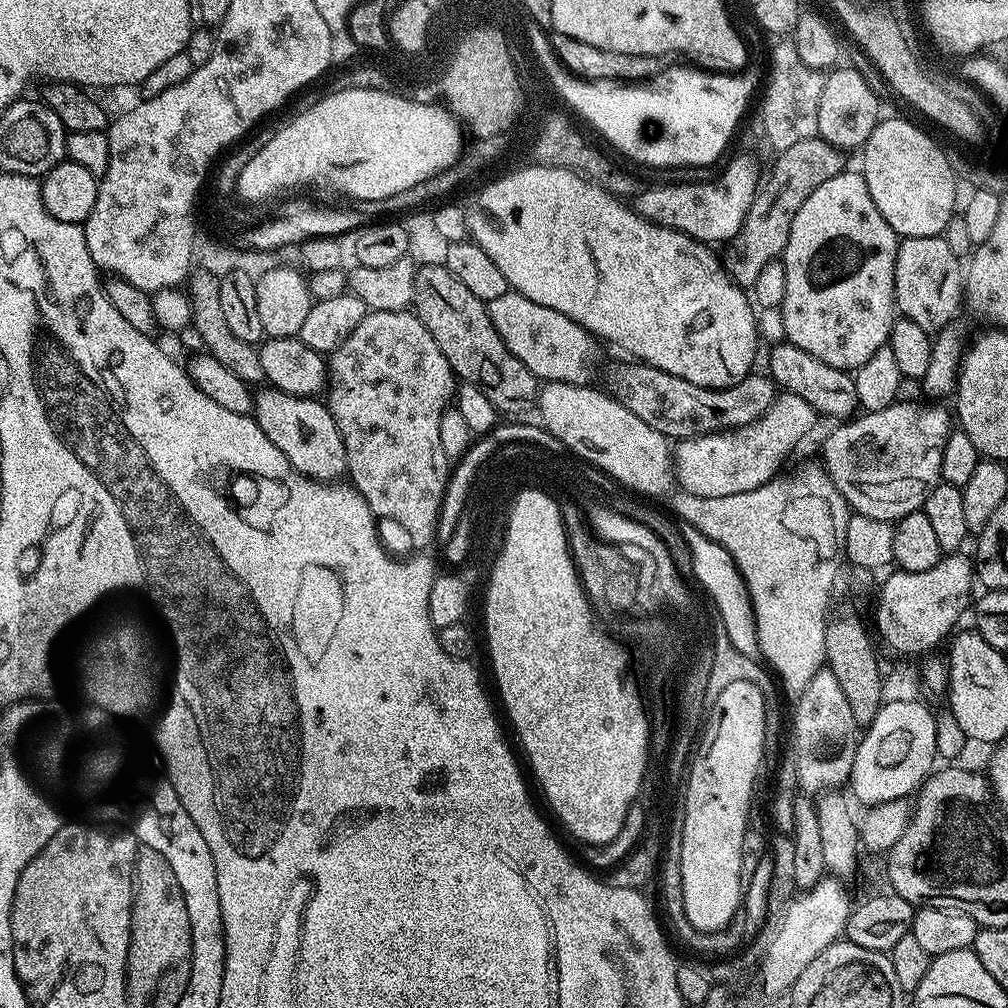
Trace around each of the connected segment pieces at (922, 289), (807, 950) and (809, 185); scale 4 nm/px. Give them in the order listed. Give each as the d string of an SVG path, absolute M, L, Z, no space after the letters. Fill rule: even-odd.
M943 235L903 237L896 245L894 266L895 311L910 322L922 326L930 334L940 332L953 323L965 303L961 257L946 246Z
M824 876L816 885L794 896L786 912L783 928L770 944L758 968L766 995L785 995L801 976L802 971L814 962L814 958L822 954L826 947L835 944L843 935L845 922L852 909L852 901L850 902L850 896L843 884L845 883L837 877Z
M817 135L775 153L776 161L761 179L760 188L750 202L742 228L728 241L722 252L722 263L734 283L745 290L751 289L752 284L758 282L758 274L762 274L762 269L783 257L794 214L798 214L802 202L806 202L806 198L810 198L810 194L814 194L814 190L818 190L822 182L845 171L844 156L841 149L830 146L830 142Z

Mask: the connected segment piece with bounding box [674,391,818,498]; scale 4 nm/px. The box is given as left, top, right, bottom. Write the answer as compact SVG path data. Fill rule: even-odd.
M781 391L775 402L754 422L746 426L731 428L725 432L715 432L705 436L695 436L689 440L679 441L674 448L674 476L685 493L702 498L722 498L726 494L744 494L746 490L758 490L758 486L777 479L784 459L800 444L800 439L815 426L818 414L810 402L798 398L798 394Z

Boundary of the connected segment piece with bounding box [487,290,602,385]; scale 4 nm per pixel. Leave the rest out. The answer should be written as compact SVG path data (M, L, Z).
M511 290L502 294L502 298L487 301L487 305L502 342L534 373L537 381L582 385L591 381L588 379L596 372L602 344L583 326L566 318L566 314L538 306L538 302L530 302L530 298Z

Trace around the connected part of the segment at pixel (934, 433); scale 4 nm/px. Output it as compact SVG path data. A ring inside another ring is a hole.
M897 402L886 406L886 410L864 412L837 423L836 429L825 438L822 467L832 477L834 486L838 486L853 513L895 522L906 514L923 509L930 490L941 483L942 450L954 424L950 416L948 421L940 406L924 403L928 402Z

